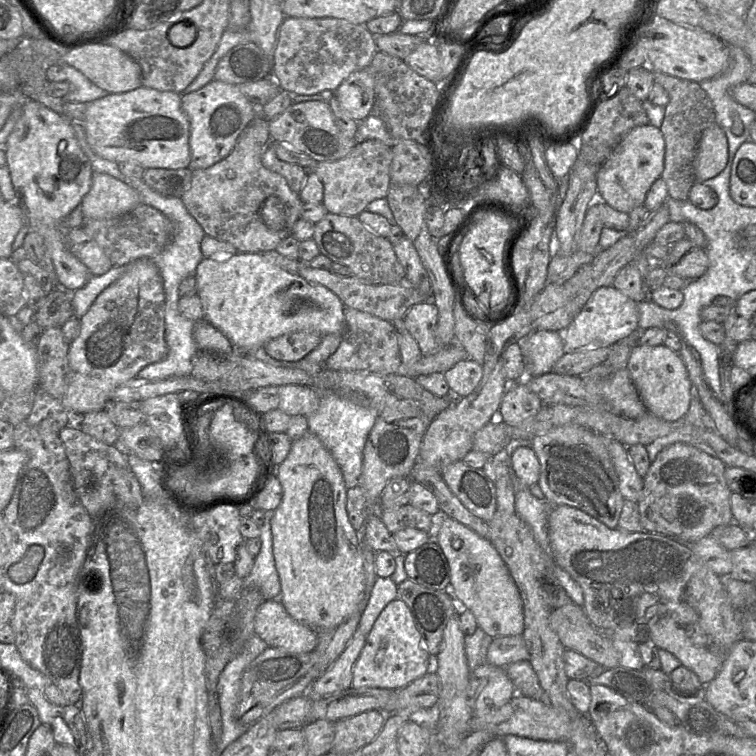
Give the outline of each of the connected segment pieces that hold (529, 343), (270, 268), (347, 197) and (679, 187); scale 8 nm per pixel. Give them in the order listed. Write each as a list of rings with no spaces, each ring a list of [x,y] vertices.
[[[536,331],[517,343],[525,362],[526,377],[552,372],[555,363],[565,354],[562,332],[558,331]]]
[[[237,252],[222,259],[203,257],[194,276],[196,294],[204,310],[204,320],[220,330],[237,350],[251,351],[263,347],[268,341],[289,332],[313,331],[322,336],[344,334],[344,305],[332,291],[276,266],[267,261],[261,253]]]
[[[371,139],[366,141],[358,141],[354,149],[343,159],[333,161],[333,162],[319,162],[316,164],[314,169],[307,170],[307,171],[315,172],[317,176],[320,178],[320,180],[322,181],[324,187],[324,197],[322,203],[329,213],[343,215],[343,216],[350,216],[350,217],[352,216],[358,217],[361,212],[366,210],[366,207],[370,202],[376,199],[386,198],[391,185],[391,177],[390,177],[391,162],[392,162],[392,147],[384,144],[380,140]]]
[[[653,71],[654,83],[661,85],[669,94],[665,116],[660,130],[665,140],[664,170],[661,177],[667,184],[668,196],[686,201],[692,186],[696,183],[694,158],[702,133],[715,123],[715,111],[707,93],[699,83],[683,80],[668,74]]]

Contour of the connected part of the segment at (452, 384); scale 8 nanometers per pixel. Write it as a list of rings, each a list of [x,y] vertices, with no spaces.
[[[465,359],[444,373],[452,396],[457,398],[471,394],[481,382],[483,367],[472,359]]]

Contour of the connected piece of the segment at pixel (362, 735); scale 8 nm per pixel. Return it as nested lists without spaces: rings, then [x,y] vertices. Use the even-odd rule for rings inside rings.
[[[370,710],[336,721],[331,750],[340,754],[356,752],[378,736],[385,719],[384,712]]]

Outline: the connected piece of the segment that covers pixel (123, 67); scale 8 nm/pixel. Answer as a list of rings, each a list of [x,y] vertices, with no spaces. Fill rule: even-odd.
[[[90,42],[72,48],[61,49],[59,62],[56,65],[68,64],[99,88],[109,94],[124,93],[139,88],[142,85],[140,65],[119,48],[100,42]]]

